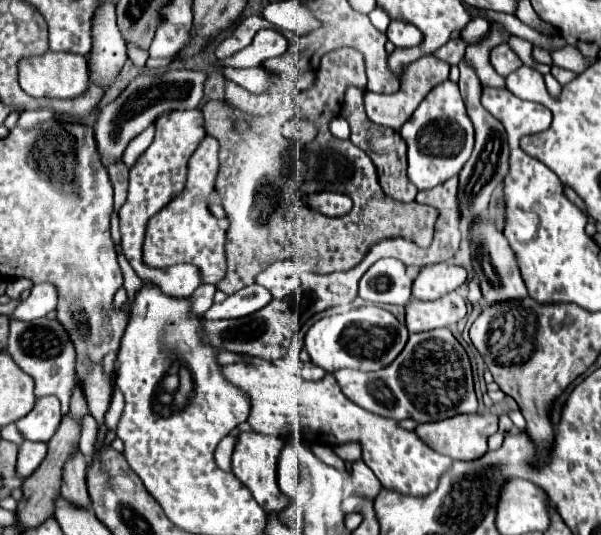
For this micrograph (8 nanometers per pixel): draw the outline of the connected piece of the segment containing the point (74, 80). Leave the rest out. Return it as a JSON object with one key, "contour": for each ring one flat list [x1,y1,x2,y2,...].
{"contour":[[45,52,41,56,23,58,19,64,19,84,33,98,75,98,89,86,87,58,69,52]]}

